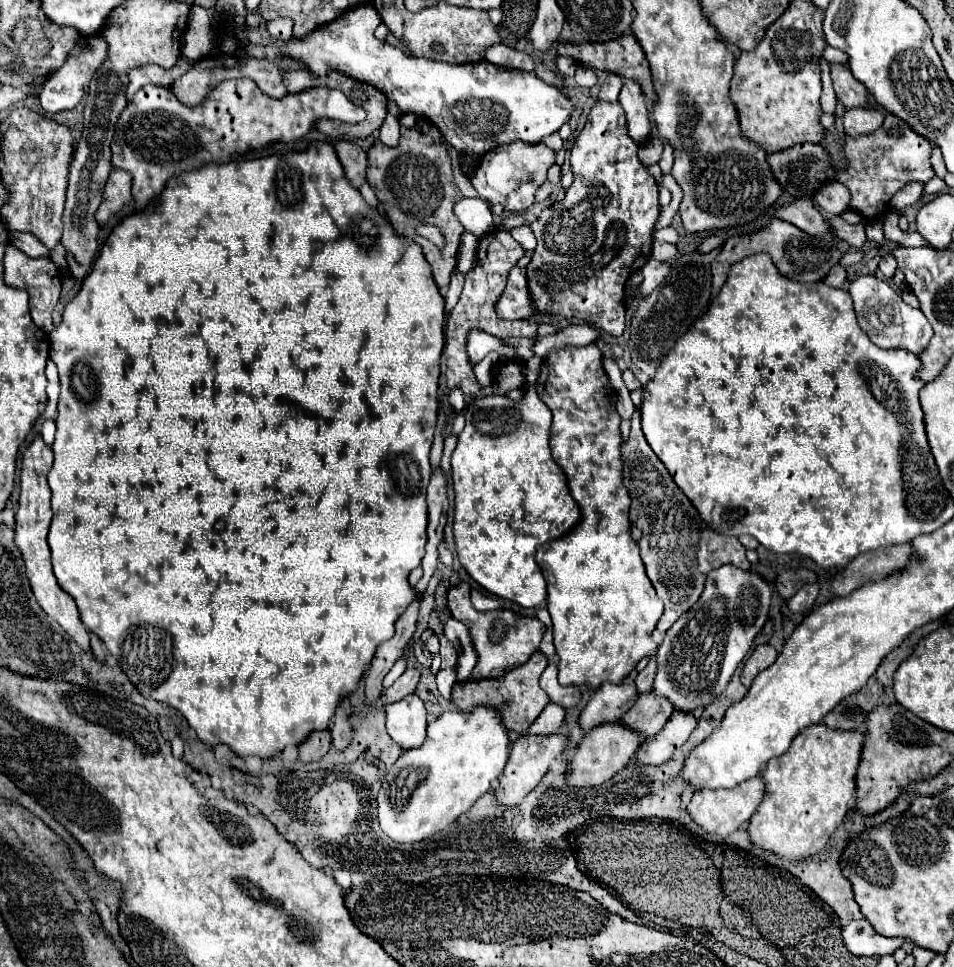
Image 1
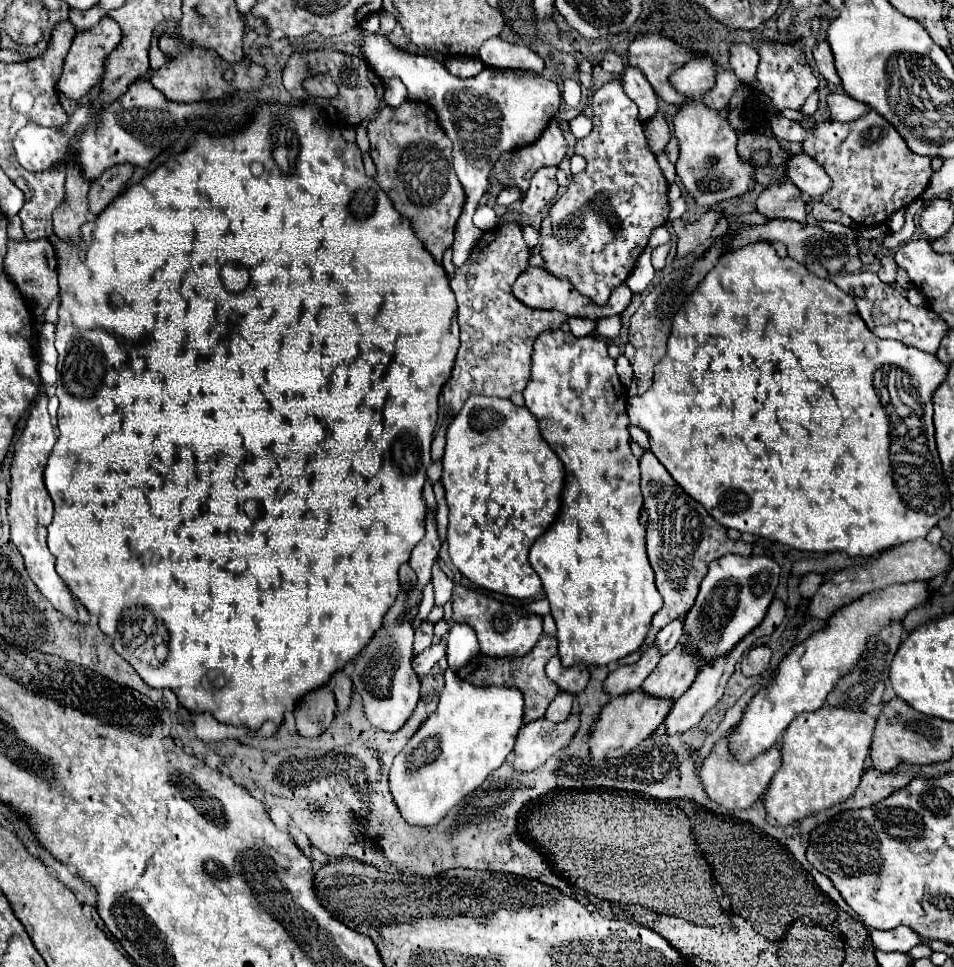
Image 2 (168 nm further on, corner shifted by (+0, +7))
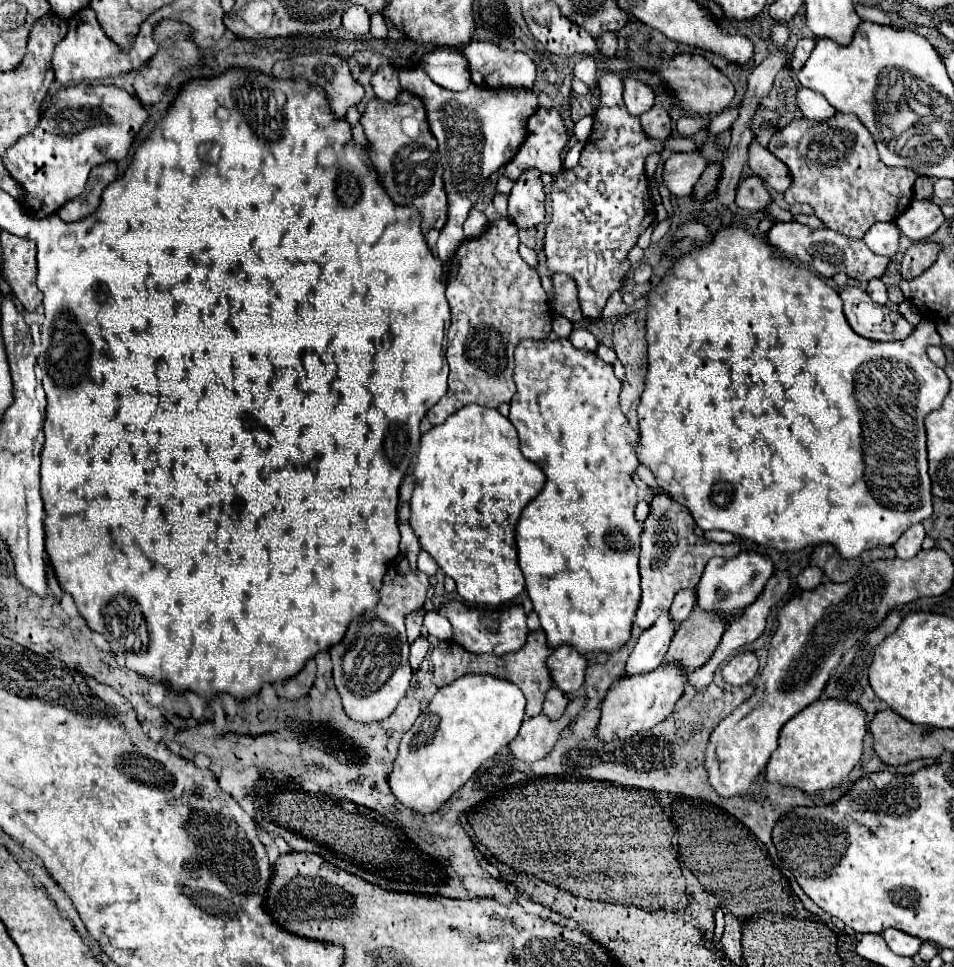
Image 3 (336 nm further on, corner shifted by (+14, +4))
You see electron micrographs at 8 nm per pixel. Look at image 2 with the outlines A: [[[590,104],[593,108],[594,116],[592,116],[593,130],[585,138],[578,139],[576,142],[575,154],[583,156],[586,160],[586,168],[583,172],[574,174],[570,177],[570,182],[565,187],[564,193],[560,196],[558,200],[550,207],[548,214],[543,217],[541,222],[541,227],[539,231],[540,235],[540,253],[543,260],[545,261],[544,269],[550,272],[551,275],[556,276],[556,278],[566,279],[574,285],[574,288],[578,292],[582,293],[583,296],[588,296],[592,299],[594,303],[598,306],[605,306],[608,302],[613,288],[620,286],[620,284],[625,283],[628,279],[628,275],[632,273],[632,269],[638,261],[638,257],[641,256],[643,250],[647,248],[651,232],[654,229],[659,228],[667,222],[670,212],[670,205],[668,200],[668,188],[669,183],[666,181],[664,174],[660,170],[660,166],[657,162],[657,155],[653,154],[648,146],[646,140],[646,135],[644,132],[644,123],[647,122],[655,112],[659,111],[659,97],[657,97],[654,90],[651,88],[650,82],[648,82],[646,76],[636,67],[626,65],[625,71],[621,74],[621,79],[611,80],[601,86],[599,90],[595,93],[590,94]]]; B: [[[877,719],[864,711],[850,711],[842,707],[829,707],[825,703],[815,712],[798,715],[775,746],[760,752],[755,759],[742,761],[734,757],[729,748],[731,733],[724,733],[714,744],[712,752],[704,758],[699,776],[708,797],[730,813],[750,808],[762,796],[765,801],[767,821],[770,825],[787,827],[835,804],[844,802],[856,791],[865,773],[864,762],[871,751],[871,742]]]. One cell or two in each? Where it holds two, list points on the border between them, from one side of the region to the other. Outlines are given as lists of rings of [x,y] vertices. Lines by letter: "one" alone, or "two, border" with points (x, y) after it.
A: two, border (621, 79), (623, 91), (637, 107), (638, 118), (643, 123)
B: two, border (780, 742), (780, 764), (771, 777), (763, 796)

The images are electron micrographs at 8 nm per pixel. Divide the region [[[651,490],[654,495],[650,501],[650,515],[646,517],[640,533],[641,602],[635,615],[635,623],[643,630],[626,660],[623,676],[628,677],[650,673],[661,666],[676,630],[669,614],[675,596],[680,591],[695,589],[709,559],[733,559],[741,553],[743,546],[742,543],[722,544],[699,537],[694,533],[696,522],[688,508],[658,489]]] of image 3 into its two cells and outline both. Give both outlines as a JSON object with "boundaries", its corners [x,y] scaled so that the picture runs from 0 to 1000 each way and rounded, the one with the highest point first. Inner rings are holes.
{"boundaries":[[[[690,506],[682,507],[686,512],[681,518],[681,533],[677,535],[671,551],[672,623],[666,636],[666,644],[674,651],[683,648],[692,636],[701,633],[713,611],[729,609],[743,578],[768,578],[777,572],[779,565],[778,562],[757,563],[743,559],[738,554],[733,555],[727,551],[730,540],[721,525]]],[[[701,633],[692,636],[683,648],[673,651],[656,683],[653,699],[674,698],[693,689],[708,651]]]]}

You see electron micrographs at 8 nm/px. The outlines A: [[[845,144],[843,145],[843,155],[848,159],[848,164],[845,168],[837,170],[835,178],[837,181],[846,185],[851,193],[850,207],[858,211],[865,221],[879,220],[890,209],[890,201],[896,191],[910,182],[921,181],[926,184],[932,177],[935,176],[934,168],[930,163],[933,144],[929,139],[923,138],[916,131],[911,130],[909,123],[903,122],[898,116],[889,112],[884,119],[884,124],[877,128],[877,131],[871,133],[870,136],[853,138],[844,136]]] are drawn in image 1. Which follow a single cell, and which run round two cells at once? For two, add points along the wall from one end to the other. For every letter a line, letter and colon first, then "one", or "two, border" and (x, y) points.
A: one

